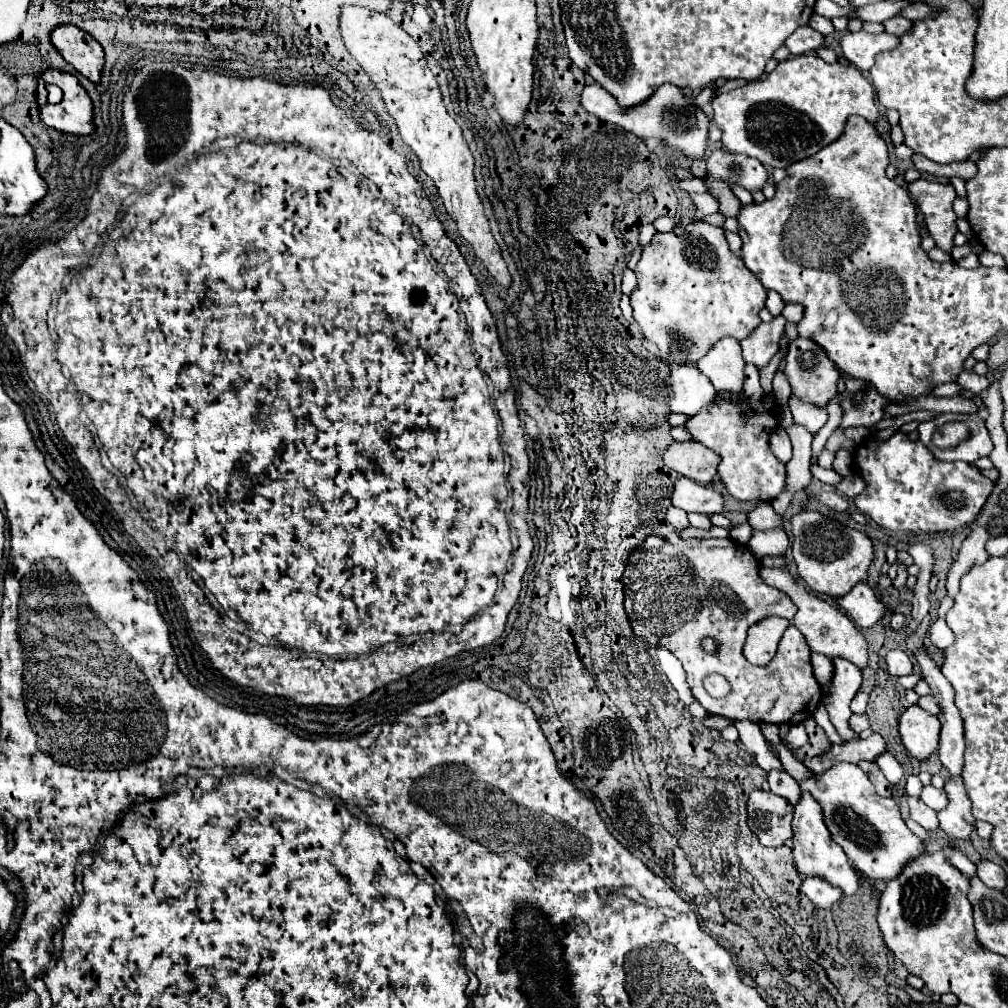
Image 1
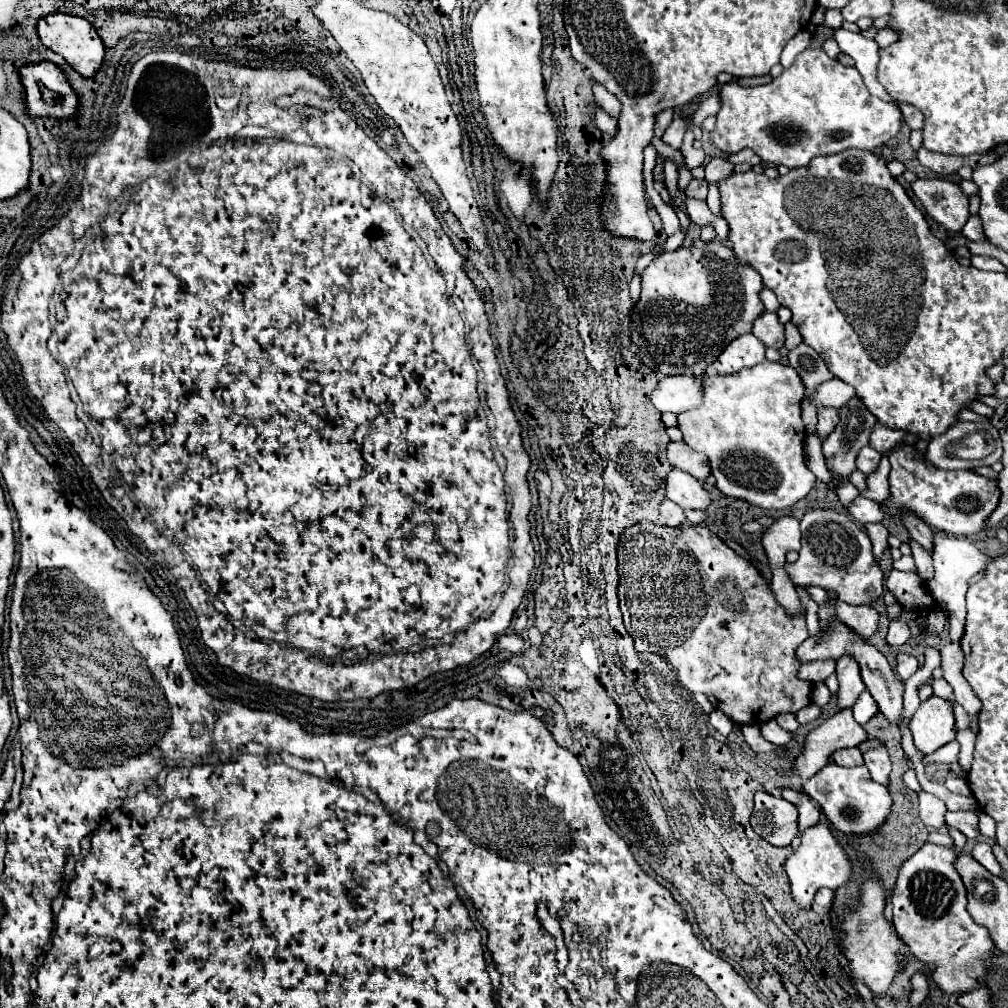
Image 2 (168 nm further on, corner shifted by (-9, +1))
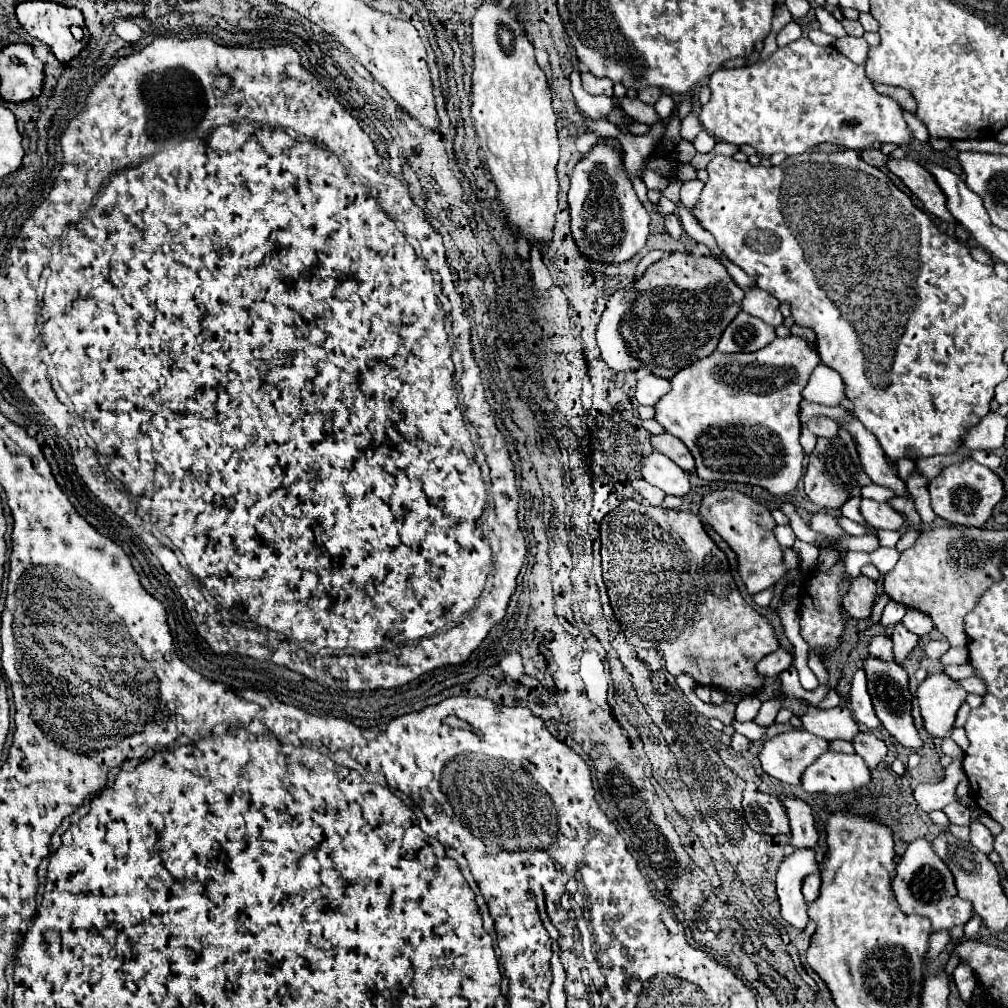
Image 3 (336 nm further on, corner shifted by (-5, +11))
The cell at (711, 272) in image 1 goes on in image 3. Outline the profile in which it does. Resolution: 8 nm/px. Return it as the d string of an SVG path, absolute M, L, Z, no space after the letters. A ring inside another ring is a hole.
M671 252L651 264L645 274L633 282L629 290L617 290L609 296L607 308L597 328L597 344L603 360L613 370L649 368L653 374L673 378L679 370L715 352L723 330L741 312L745 292L733 282L731 274L717 256L693 256L687 252Z

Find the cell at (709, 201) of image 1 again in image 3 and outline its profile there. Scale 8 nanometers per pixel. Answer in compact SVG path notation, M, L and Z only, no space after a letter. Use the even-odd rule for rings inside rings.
M701 130L701 132L697 134L697 138L693 140L693 144L695 144L695 150L697 150L699 154L707 154L707 152L713 150L715 140L713 140L705 130Z

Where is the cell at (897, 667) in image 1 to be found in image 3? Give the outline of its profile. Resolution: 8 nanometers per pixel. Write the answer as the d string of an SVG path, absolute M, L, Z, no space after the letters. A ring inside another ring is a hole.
M901 622L895 626L891 640L893 640L893 656L895 656L895 662L897 662L897 664L903 664L903 662L907 660L909 652L911 652L911 650L917 646L917 642L919 642L919 638L917 638L915 634L911 634Z

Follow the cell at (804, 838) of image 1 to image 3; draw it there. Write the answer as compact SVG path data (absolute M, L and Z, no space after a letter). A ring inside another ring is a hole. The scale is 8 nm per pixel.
M801 848L795 850L791 856L785 856L779 872L777 872L777 896L779 896L779 904L781 904L781 916L783 920L787 920L791 926L803 930L807 926L807 902L801 894L801 886L807 874L817 874L819 872L819 860L817 860L817 852L813 848Z

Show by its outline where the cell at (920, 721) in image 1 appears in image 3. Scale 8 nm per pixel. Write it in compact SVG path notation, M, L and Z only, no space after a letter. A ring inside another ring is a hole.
M941 672L927 676L919 684L915 696L927 734L931 738L949 736L955 724L955 714L959 706L965 702L967 692L959 690L959 686L955 686L955 680Z

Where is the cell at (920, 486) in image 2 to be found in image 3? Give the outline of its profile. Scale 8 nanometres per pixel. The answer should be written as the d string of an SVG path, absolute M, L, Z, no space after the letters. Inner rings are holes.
M965 460L961 464L953 464L939 472L929 482L929 494L931 494L931 506L933 512L943 518L949 524L959 526L983 526L989 518L993 508L1003 500L1003 482L997 478L995 472L989 468L977 464L975 460Z

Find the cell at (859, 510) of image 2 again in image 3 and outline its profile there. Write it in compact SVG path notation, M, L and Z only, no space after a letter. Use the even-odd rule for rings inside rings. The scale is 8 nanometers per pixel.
M861 498L861 516L865 518L867 524L875 526L875 528L883 528L883 530L901 530L903 526L903 516L899 512L895 512L889 504L885 502L875 502L869 498Z

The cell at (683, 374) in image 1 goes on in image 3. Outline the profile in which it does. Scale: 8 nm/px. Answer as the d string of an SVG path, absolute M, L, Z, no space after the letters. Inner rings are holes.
M639 368L637 370L637 390L635 390L635 398L639 400L639 404L655 406L669 390L671 390L669 378L655 376L647 368Z

